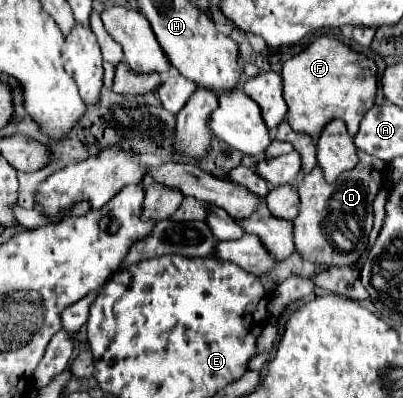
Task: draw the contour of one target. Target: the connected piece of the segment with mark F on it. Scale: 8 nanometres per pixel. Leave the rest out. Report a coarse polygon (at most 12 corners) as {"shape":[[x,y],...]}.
{"shape":[[320,36],[282,66],[290,126],[350,136],[378,94],[378,66]]}

